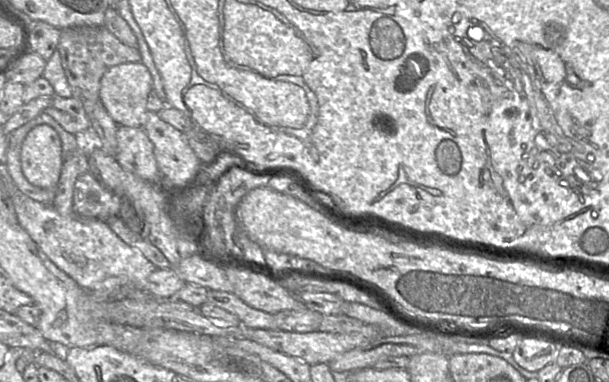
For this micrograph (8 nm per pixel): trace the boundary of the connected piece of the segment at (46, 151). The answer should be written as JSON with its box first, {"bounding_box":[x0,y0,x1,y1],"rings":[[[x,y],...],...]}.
{"bounding_box":[21,125,63,189],"rings":[[[49,125],[29,132],[21,150],[22,170],[27,180],[43,189],[56,189],[63,166],[62,142]]]}

